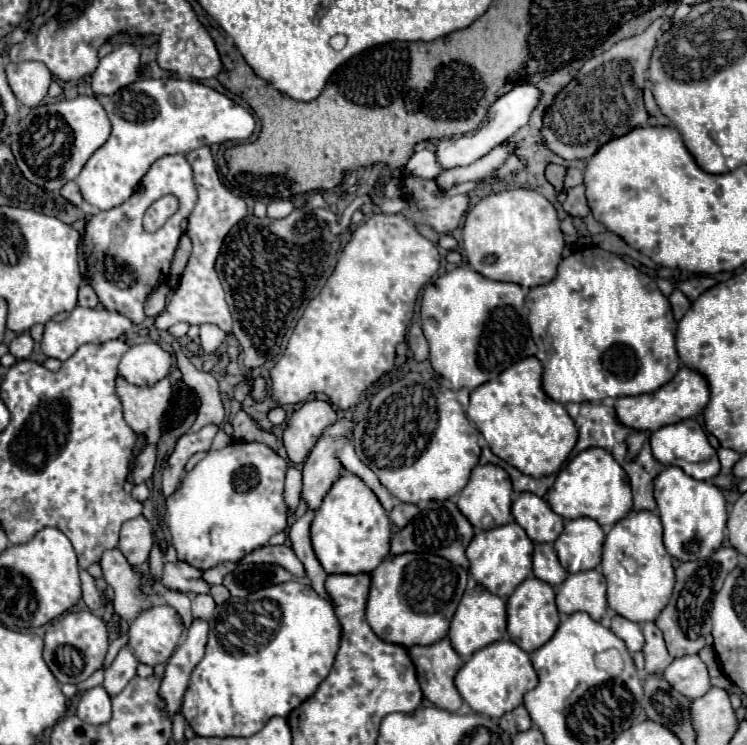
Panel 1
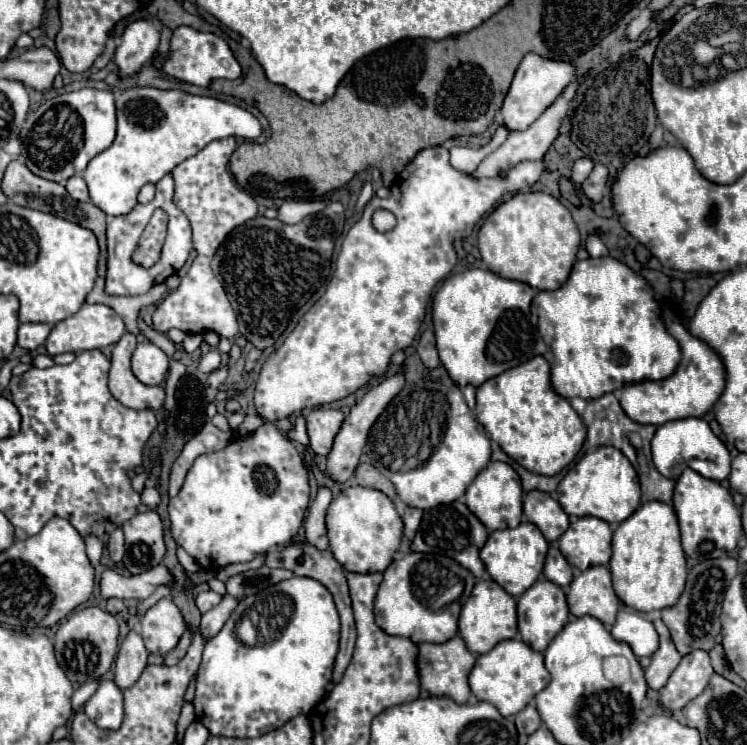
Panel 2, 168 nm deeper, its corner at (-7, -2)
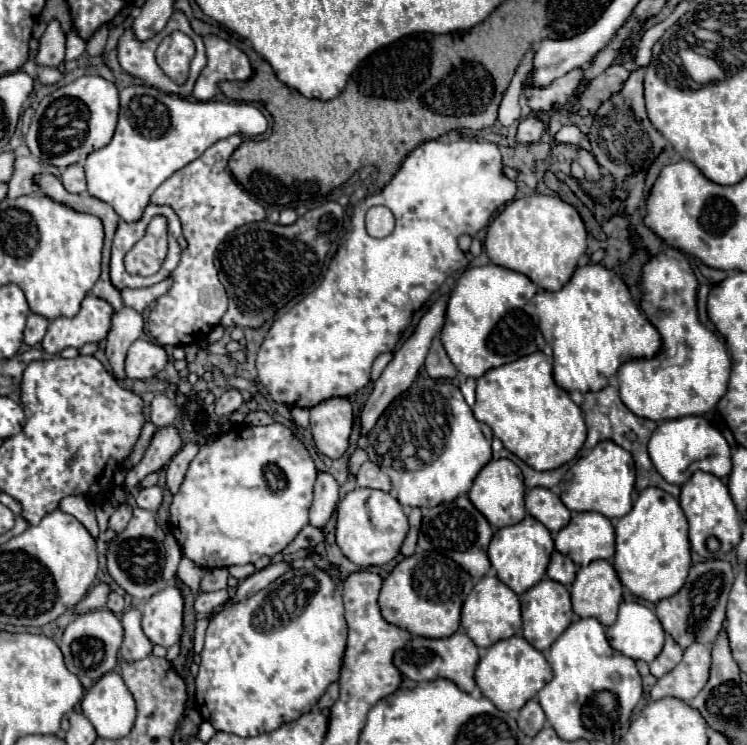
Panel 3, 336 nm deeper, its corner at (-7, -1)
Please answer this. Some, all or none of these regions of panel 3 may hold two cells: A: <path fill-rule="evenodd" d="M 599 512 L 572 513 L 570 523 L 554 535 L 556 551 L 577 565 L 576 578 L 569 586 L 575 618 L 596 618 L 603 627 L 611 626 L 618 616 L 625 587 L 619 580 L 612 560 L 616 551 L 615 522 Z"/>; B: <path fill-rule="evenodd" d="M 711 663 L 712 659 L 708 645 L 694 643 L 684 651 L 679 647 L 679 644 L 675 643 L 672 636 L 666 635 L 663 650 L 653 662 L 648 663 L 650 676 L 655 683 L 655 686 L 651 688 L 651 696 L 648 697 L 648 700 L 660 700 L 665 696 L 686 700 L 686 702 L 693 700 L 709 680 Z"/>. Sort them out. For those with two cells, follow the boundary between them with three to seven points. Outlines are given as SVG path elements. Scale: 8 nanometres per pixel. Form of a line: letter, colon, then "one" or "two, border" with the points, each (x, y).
A: two, border (611, 560), (603, 558), (594, 559), (588, 564), (578, 567)
B: two, border (684, 651), (681, 659), (669, 671), (654, 680)

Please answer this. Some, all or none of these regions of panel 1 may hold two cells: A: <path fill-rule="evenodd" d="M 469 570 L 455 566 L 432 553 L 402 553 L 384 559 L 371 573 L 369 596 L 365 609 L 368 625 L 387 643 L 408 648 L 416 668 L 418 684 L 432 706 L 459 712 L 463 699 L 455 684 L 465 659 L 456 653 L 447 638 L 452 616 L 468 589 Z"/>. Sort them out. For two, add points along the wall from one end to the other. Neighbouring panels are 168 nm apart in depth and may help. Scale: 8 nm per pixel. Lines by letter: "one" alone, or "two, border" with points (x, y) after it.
A: two, border (446, 638), (444, 637), (425, 645), (412, 645), (408, 648)

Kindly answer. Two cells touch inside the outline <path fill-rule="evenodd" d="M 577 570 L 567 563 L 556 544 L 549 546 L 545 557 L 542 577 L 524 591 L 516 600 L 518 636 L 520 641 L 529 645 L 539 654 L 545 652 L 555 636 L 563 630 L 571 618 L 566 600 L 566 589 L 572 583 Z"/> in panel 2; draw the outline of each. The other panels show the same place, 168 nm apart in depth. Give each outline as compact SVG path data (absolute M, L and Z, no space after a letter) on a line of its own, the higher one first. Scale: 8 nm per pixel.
M556 544L549 546L545 557L542 577L559 585L565 590L572 583L577 570L567 563L566 558L561 554Z
M540 577L531 588L525 590L517 598L516 612L520 641L538 651L539 654L545 652L551 641L563 630L563 627L571 618L566 600L566 590L544 577Z

